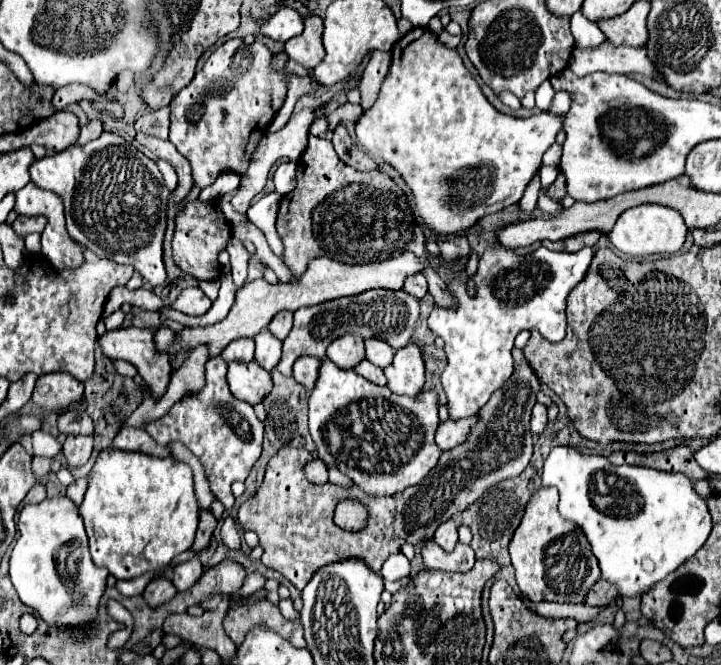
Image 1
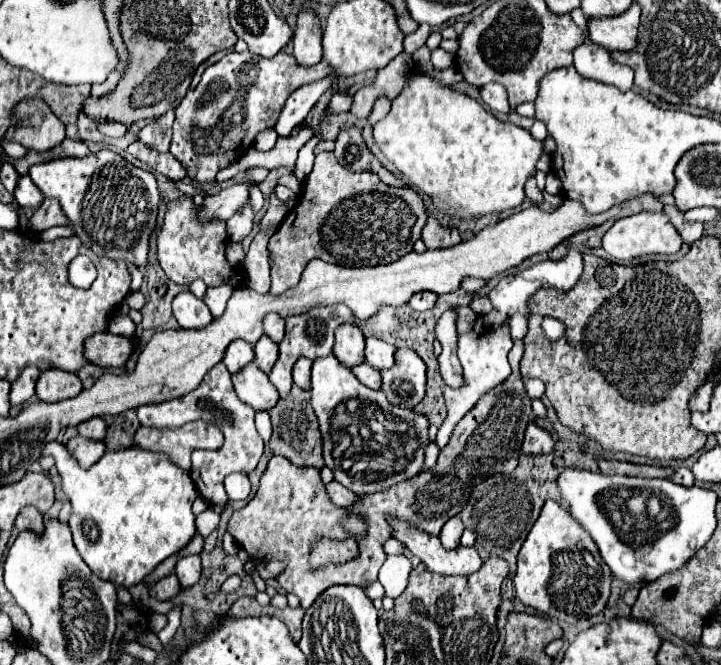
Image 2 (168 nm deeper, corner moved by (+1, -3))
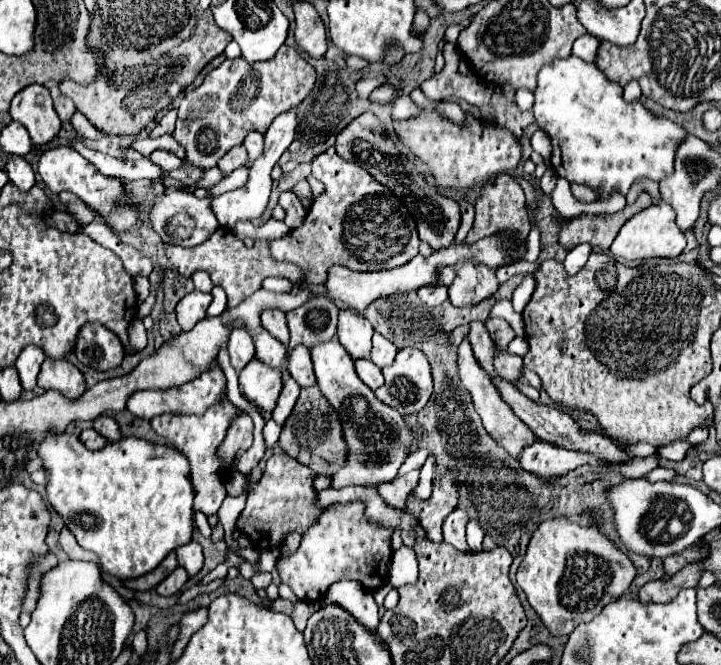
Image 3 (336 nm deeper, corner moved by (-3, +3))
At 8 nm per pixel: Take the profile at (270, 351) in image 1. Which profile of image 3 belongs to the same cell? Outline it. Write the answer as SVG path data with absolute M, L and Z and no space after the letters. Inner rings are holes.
M260 330L254 338L256 344L256 358L268 366L282 366L286 360L286 346L282 342L278 342L270 332Z

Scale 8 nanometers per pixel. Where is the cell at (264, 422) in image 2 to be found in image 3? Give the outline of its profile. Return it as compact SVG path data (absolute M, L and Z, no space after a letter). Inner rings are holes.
M268 420L262 428L262 434L264 434L264 442L266 442L266 448L272 448L276 442L278 442L278 436L280 436L280 426L274 422L274 420Z

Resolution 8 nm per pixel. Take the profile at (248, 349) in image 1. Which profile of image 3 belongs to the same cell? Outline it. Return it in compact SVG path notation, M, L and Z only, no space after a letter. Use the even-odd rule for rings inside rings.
M232 330L228 336L230 362L236 372L240 372L254 358L254 340L246 330Z

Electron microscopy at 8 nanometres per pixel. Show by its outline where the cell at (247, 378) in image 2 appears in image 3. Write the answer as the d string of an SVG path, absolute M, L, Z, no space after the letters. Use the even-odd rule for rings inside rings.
M254 358L242 372L240 372L240 392L246 400L254 402L256 406L272 412L280 390L282 390L282 370L270 368Z

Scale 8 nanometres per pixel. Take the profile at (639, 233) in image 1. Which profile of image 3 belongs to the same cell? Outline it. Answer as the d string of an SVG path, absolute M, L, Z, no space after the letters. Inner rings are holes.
M652 204L644 212L634 214L618 232L610 252L614 256L626 258L626 260L648 260L648 258L678 258L686 246L686 238L680 232L680 228L674 222L676 214L674 210L666 204Z

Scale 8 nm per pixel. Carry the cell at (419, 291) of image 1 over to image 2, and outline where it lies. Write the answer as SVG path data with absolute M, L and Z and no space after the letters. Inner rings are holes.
M416 292L416 294L408 300L408 306L414 308L414 310L424 312L424 310L432 308L434 302L436 302L436 294L432 294L432 292Z

